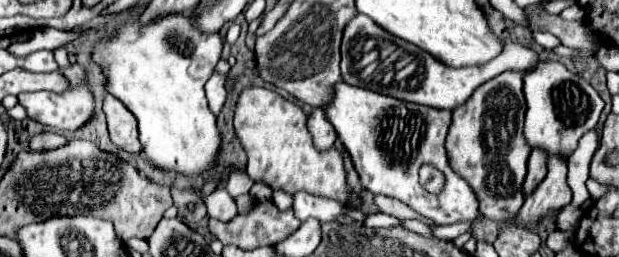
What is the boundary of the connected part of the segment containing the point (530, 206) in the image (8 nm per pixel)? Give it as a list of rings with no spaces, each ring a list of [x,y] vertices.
[[[548,156],[548,174],[538,188],[524,198],[518,212],[518,222],[536,222],[550,212],[558,212],[572,200],[572,190],[566,182],[568,162],[562,156]]]

